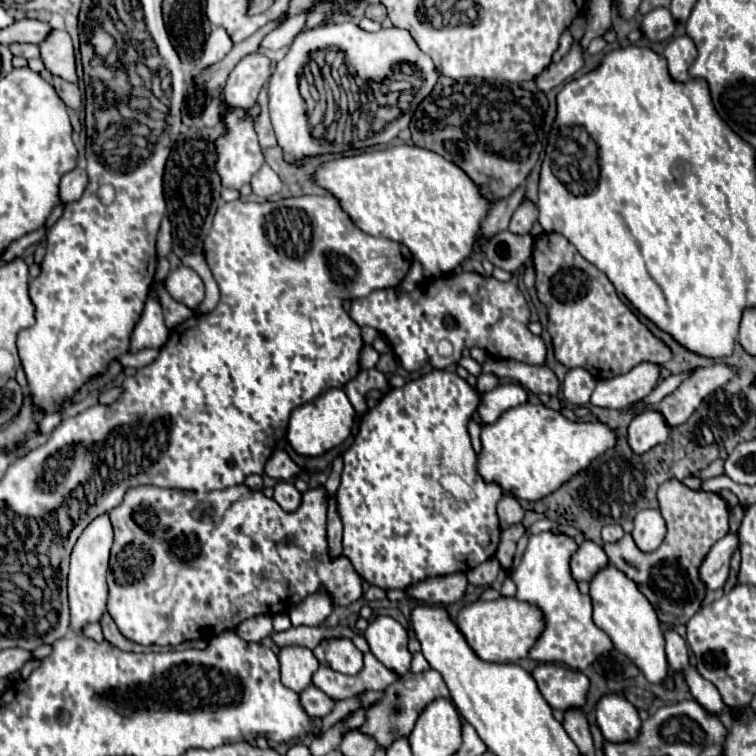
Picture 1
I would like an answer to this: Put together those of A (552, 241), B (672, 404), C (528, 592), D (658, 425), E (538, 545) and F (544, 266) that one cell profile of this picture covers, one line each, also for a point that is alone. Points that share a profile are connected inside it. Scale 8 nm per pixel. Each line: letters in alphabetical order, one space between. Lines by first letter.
A F
B
C E
D

